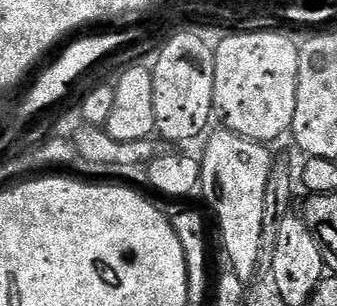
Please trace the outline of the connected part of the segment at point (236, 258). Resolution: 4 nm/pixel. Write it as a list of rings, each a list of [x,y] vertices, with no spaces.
[[[227,129],[213,130],[201,154],[201,186],[217,221],[229,270],[240,283],[251,284],[257,276],[257,261],[264,216],[266,182],[274,160],[265,144],[242,138]]]

